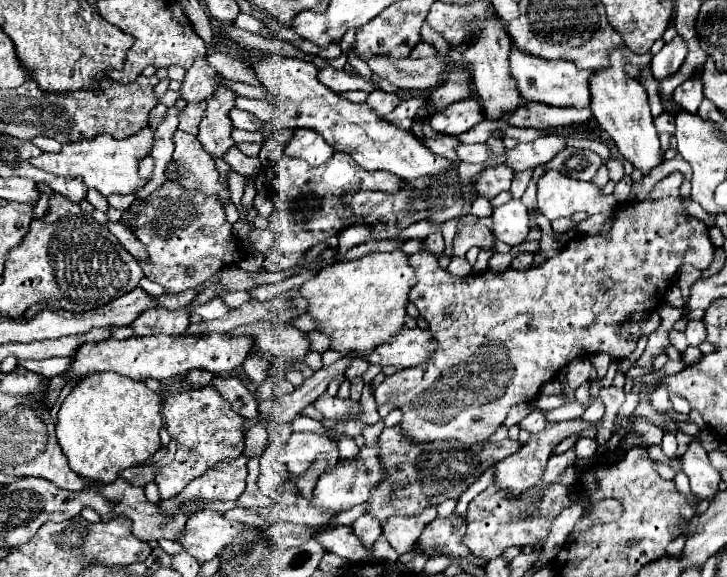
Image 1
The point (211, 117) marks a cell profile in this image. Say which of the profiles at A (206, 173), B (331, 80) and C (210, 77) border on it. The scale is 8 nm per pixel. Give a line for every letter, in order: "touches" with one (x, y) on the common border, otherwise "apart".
A: touches (203, 148)
B: apart
C: touches (214, 93)

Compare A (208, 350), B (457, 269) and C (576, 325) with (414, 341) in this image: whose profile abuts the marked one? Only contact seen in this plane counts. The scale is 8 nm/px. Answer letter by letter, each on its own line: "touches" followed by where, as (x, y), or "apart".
A: apart
B: apart
C: touches (429, 354)

